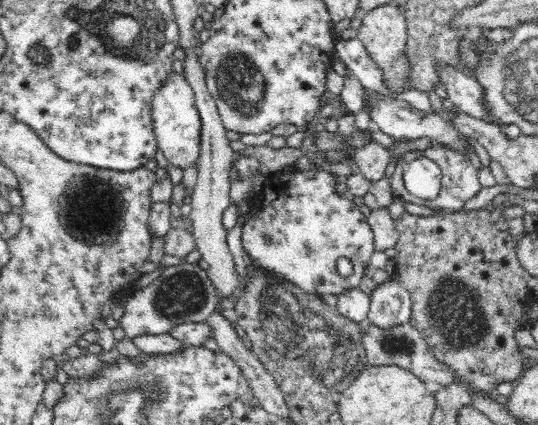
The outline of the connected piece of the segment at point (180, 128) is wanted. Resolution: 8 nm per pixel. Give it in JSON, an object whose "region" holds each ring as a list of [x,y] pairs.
{"region":[[[175,73],[153,99],[153,132],[157,145],[172,167],[185,171],[198,165],[201,153],[201,116],[195,107],[193,88],[187,80]]]}

